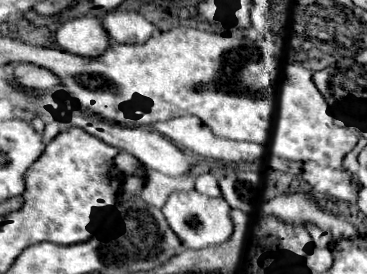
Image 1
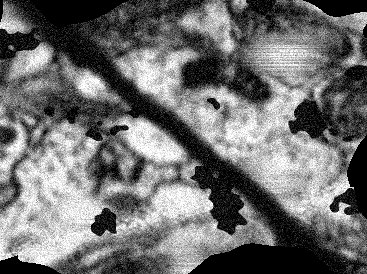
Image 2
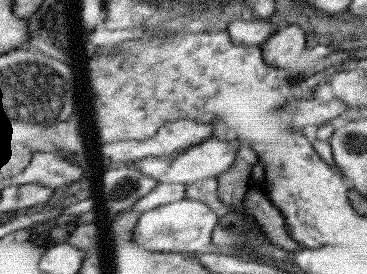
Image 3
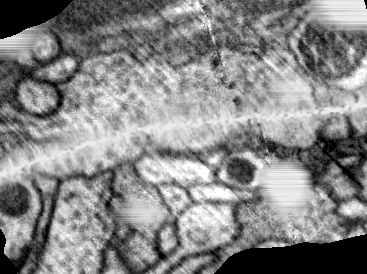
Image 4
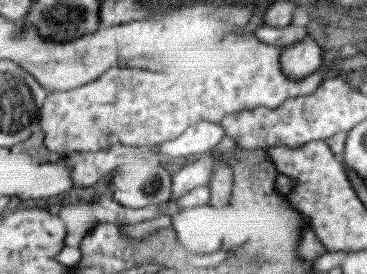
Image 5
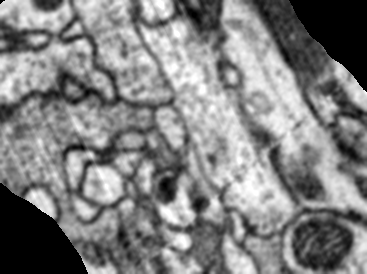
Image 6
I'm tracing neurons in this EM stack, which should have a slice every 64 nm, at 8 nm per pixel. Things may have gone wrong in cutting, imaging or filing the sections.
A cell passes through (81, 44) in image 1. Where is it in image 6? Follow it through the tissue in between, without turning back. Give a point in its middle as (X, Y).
(156, 3)

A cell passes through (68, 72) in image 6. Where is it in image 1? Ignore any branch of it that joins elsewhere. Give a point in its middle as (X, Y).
(66, 194)

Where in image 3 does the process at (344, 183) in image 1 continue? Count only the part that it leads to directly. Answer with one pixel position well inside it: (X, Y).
(11, 199)

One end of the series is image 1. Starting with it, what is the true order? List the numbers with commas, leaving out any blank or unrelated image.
1, 2, 3, 4, 5, 6

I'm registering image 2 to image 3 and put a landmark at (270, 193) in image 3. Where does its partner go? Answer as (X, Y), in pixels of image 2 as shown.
(89, 182)

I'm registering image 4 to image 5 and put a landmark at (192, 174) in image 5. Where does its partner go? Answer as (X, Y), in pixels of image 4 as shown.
(195, 173)

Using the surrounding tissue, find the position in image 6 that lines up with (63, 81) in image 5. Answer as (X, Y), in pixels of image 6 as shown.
(306, 187)

